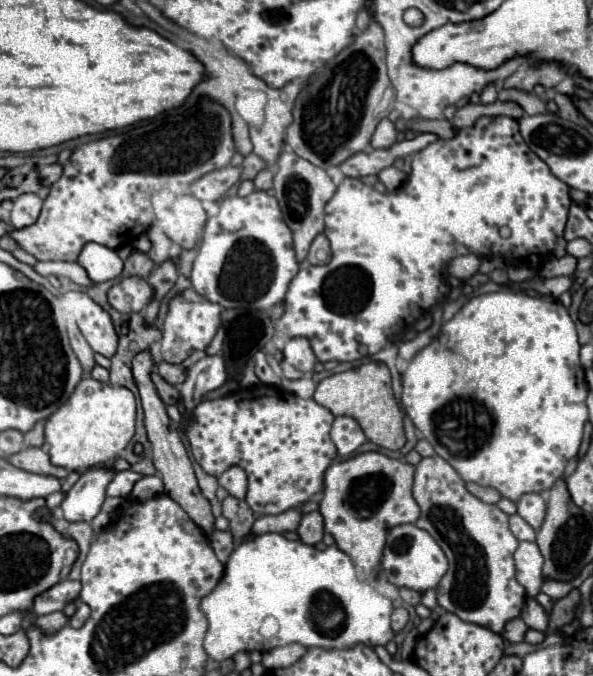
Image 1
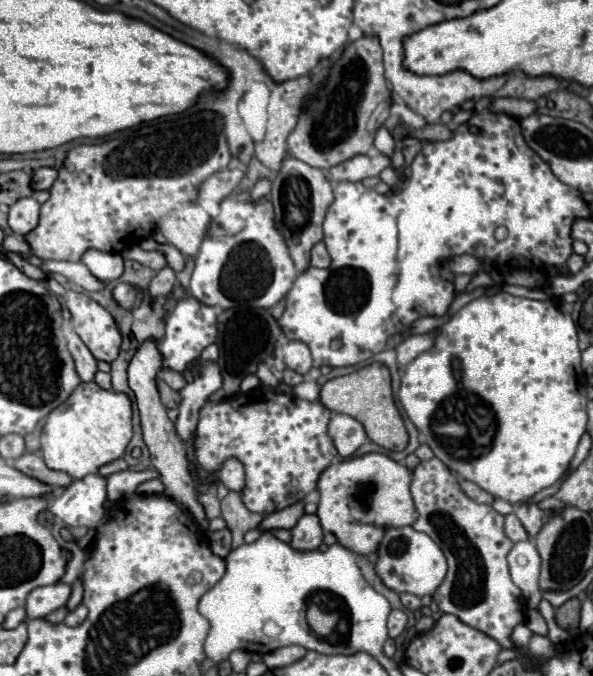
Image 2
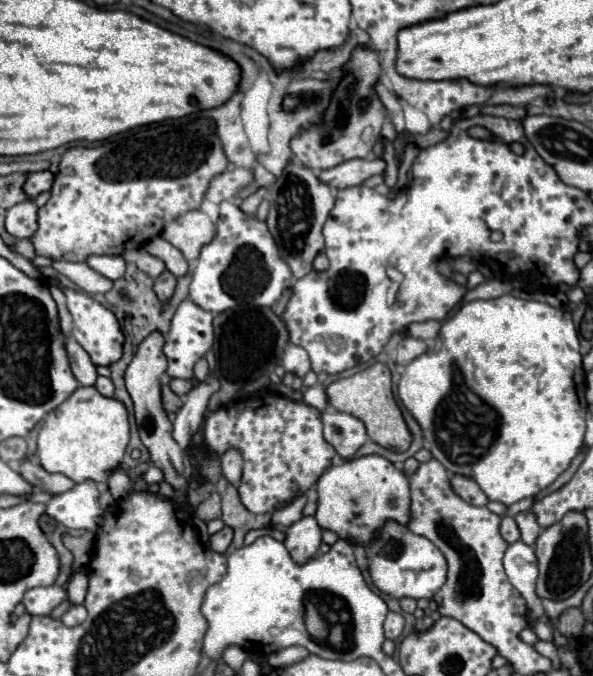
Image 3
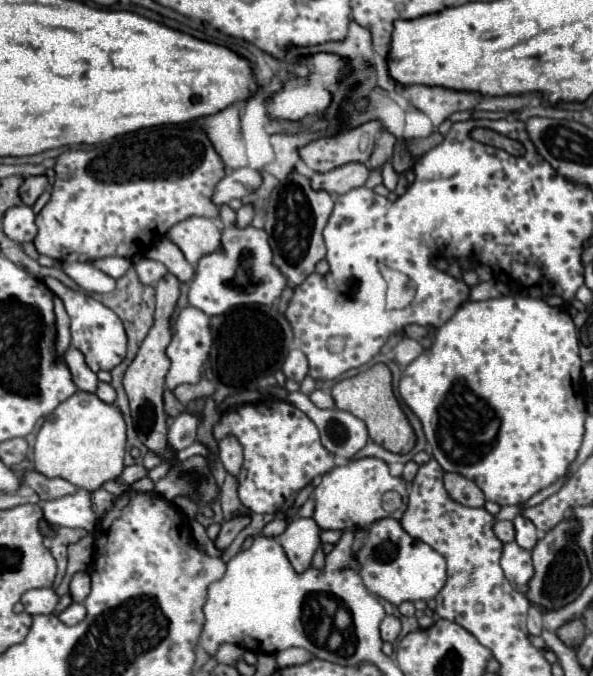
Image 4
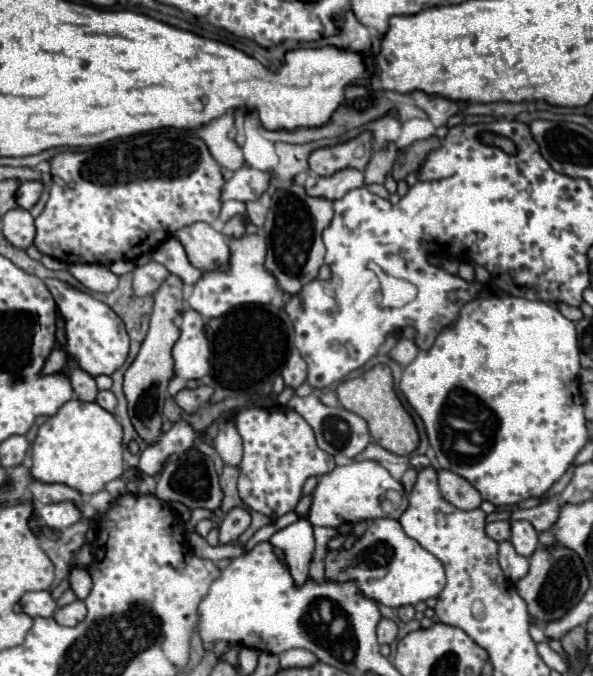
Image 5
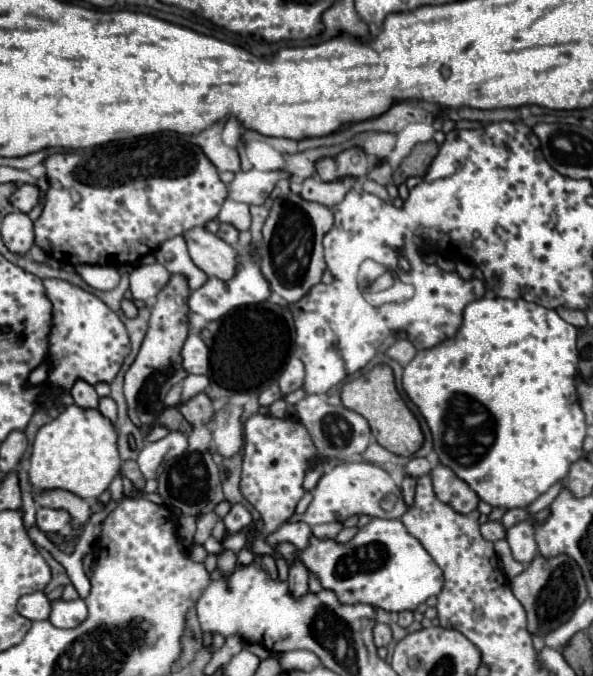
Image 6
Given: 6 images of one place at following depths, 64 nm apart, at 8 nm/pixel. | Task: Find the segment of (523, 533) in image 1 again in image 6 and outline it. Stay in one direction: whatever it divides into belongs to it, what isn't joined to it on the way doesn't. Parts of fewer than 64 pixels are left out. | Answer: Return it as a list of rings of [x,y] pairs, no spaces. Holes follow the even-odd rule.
[[[486,522],[486,524],[482,524],[480,532],[490,542],[496,542],[496,540],[500,540],[500,538],[506,536],[506,528],[502,526],[502,522]]]

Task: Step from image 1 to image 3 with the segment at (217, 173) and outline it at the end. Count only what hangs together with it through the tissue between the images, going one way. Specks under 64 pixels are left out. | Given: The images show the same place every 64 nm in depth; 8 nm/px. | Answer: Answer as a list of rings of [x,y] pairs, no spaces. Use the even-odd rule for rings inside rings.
[[[250,168],[226,170],[218,176],[214,176],[214,180],[208,184],[206,200],[214,202],[214,204],[220,204],[222,200],[230,200],[232,196],[238,194],[240,188],[244,188],[250,182],[252,182],[252,170]]]

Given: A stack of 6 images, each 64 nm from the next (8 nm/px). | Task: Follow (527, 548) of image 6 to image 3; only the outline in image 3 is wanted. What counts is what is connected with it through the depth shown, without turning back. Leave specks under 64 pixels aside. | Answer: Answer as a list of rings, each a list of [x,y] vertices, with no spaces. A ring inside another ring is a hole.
[[[520,512],[520,514],[516,514],[514,516],[516,518],[516,522],[518,522],[518,528],[520,528],[520,532],[522,532],[522,542],[526,542],[526,544],[534,544],[536,542],[536,538],[538,538],[538,534],[540,534],[540,524],[536,522],[536,516],[534,516],[534,512]]]

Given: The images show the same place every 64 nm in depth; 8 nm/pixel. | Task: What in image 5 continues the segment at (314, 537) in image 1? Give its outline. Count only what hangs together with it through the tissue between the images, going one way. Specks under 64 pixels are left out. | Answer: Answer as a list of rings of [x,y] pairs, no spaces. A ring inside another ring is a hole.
[[[296,520],[284,530],[276,532],[270,542],[286,556],[288,568],[296,584],[304,584],[308,578],[308,566],[314,554],[314,532],[308,520]]]

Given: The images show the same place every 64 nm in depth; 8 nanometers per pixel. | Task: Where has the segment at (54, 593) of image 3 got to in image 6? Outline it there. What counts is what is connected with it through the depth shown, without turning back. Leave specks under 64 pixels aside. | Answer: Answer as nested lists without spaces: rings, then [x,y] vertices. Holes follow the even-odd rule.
[[[32,592],[18,600],[18,612],[28,620],[46,620],[50,616],[50,600],[44,592]]]

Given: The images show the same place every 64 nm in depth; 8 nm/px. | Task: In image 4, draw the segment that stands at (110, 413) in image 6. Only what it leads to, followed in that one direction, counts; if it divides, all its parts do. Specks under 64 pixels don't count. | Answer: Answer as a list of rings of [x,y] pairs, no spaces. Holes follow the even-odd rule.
[[[100,382],[96,394],[98,394],[100,400],[104,400],[108,404],[114,404],[114,400],[116,400],[116,392],[114,392],[114,388],[108,382]]]

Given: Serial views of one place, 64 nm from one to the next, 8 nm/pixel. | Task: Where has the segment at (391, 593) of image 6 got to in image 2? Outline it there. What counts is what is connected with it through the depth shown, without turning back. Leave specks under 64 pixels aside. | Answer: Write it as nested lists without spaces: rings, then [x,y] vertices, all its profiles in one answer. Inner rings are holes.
[[[412,526],[388,528],[378,548],[376,572],[382,578],[382,582],[394,592],[428,596],[434,594],[434,590],[442,584],[446,576],[446,558],[442,550],[434,544],[434,540],[430,540],[430,536],[426,536],[424,532],[418,532]]]

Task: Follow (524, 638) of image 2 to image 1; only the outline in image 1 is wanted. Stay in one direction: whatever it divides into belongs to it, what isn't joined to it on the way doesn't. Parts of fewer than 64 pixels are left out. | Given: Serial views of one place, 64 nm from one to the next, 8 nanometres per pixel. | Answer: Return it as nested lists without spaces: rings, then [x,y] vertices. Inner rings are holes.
[[[514,618],[514,620],[508,620],[506,622],[506,628],[502,630],[502,636],[508,642],[522,642],[526,630],[528,630],[528,626],[524,624],[524,620],[522,618]]]

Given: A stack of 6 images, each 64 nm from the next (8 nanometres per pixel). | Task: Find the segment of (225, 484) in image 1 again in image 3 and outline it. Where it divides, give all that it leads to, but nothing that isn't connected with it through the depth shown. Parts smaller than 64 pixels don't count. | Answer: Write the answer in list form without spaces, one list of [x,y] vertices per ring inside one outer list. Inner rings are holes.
[[[228,450],[222,456],[222,476],[234,486],[238,488],[240,478],[242,478],[242,456],[238,450]]]

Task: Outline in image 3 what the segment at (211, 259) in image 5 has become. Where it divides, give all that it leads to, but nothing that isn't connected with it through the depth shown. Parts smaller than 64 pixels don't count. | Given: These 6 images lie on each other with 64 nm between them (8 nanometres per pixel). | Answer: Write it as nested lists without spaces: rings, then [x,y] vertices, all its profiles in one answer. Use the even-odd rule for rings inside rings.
[[[190,210],[176,220],[170,220],[162,230],[162,238],[176,246],[188,262],[194,262],[200,248],[208,244],[216,234],[214,222],[202,210]]]

